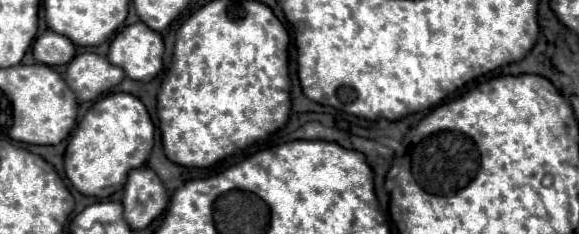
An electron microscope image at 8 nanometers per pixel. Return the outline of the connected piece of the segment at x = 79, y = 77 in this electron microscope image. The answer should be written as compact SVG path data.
M97 53L77 55L65 71L65 81L81 101L93 101L107 93L111 87L119 85L125 77L123 69L111 65L107 57Z

